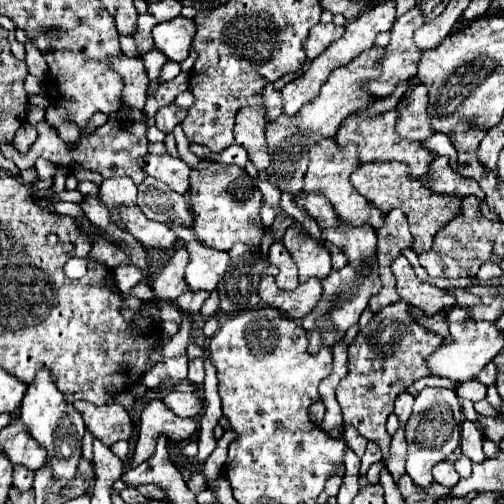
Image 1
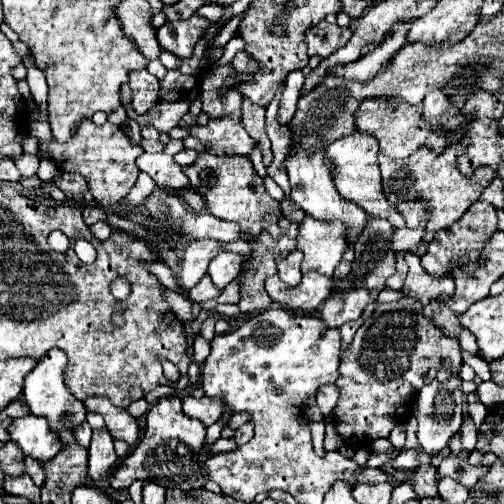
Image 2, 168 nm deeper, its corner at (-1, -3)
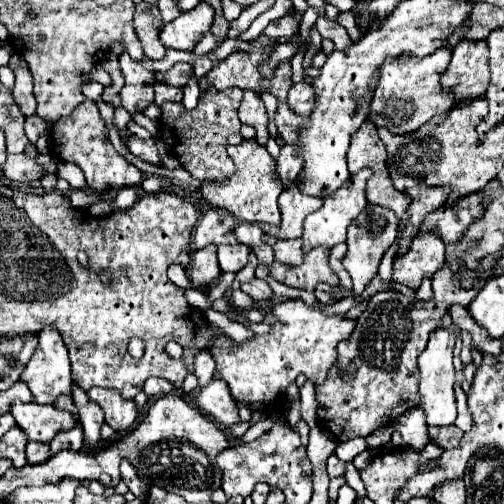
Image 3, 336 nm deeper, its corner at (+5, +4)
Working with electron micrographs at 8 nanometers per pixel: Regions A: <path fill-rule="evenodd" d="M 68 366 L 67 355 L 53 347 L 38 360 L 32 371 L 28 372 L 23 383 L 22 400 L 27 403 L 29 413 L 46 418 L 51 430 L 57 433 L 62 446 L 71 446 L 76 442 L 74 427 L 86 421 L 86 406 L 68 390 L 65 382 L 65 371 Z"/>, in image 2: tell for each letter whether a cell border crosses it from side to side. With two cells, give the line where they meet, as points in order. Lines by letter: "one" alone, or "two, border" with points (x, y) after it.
A: one

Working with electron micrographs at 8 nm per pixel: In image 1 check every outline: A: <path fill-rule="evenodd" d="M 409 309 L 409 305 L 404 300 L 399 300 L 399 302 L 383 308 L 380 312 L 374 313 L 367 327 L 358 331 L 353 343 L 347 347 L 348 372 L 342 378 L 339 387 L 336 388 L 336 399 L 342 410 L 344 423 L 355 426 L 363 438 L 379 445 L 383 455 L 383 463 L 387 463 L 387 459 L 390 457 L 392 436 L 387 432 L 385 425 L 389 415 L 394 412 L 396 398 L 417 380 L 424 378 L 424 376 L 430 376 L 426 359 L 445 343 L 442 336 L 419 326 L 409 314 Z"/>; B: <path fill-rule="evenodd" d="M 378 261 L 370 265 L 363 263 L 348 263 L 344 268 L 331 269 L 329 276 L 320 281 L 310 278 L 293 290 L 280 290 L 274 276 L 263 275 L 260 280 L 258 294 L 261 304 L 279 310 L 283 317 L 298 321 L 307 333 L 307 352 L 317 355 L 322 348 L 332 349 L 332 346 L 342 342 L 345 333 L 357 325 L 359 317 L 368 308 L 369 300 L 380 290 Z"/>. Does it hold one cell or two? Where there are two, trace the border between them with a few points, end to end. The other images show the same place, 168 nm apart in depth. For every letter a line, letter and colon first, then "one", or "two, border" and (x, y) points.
A: one
B: two, border (321, 281), (321, 294), (318, 301), (299, 322)

